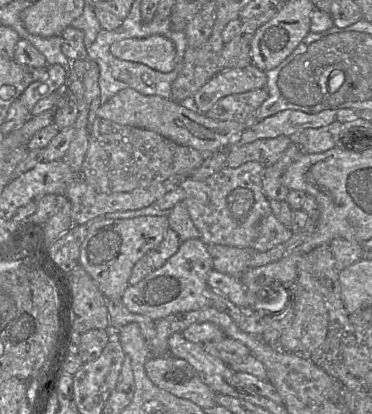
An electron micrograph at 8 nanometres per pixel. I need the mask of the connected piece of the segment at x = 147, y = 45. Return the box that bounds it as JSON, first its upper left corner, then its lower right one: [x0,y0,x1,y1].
[109,35,175,73]

